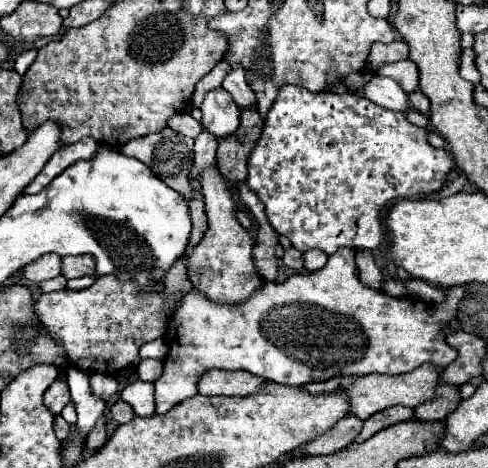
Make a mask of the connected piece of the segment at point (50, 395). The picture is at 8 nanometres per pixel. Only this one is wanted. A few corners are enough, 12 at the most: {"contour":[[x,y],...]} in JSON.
{"contour":[[66,379],[44,393],[44,405],[58,415],[70,403]]}

